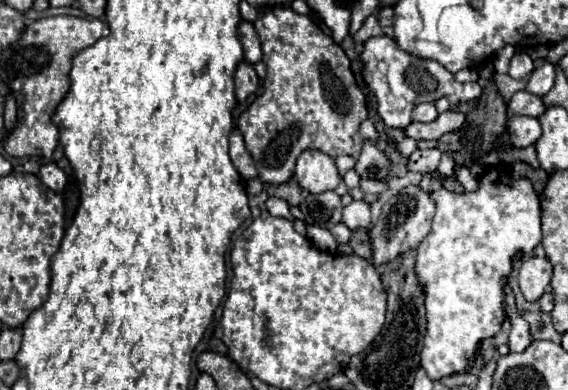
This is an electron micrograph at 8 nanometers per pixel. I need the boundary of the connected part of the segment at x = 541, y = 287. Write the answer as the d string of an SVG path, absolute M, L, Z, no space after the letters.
M534 256L524 260L518 274L518 282L524 298L538 300L550 286L550 278L552 278L552 264L548 258Z

